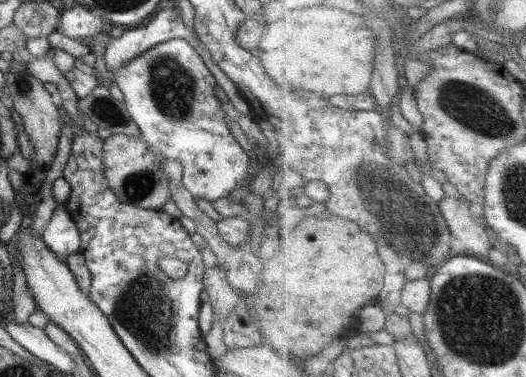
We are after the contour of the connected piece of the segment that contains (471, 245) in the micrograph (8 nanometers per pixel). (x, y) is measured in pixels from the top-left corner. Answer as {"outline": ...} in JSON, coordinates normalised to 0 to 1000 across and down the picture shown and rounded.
{"outline":[[[848,523],[840,538],[856,607],[863,623],[886,645],[886,655],[905,676],[932,676],[941,647],[935,645],[924,597],[905,581],[894,560],[894,536],[882,525]]]}

